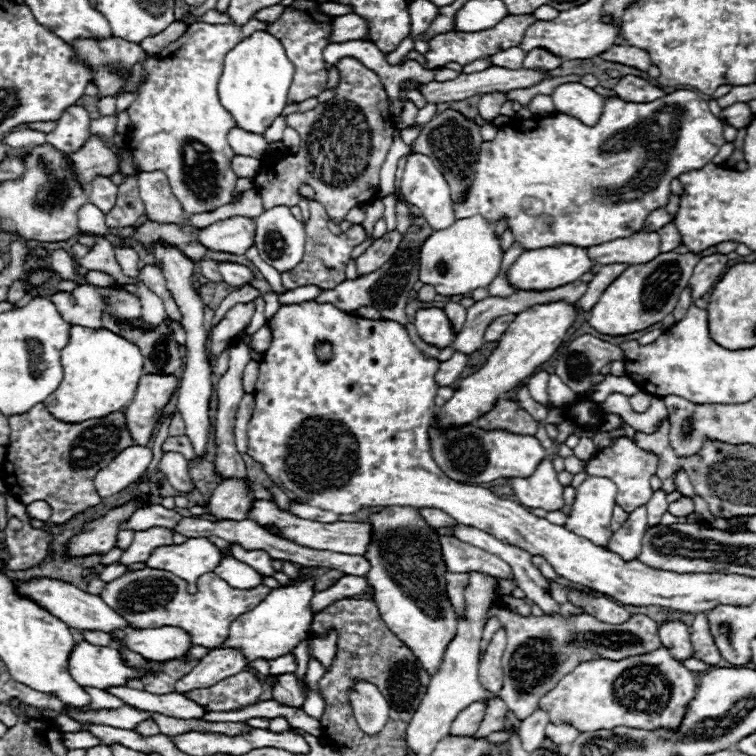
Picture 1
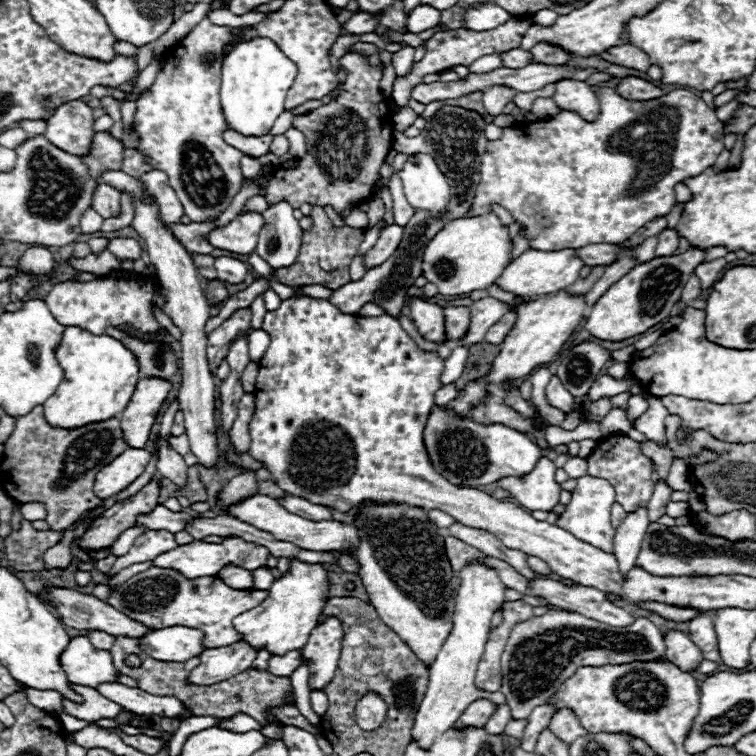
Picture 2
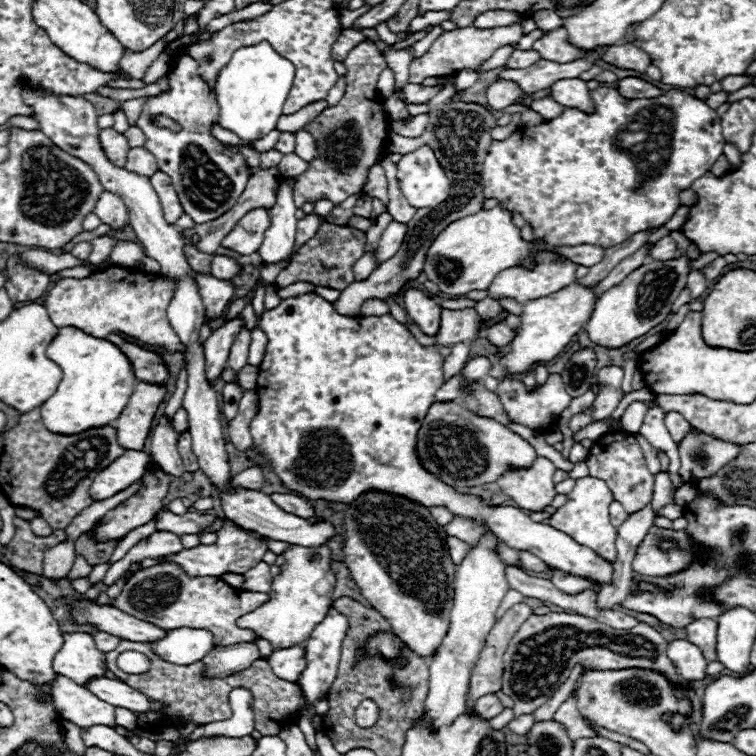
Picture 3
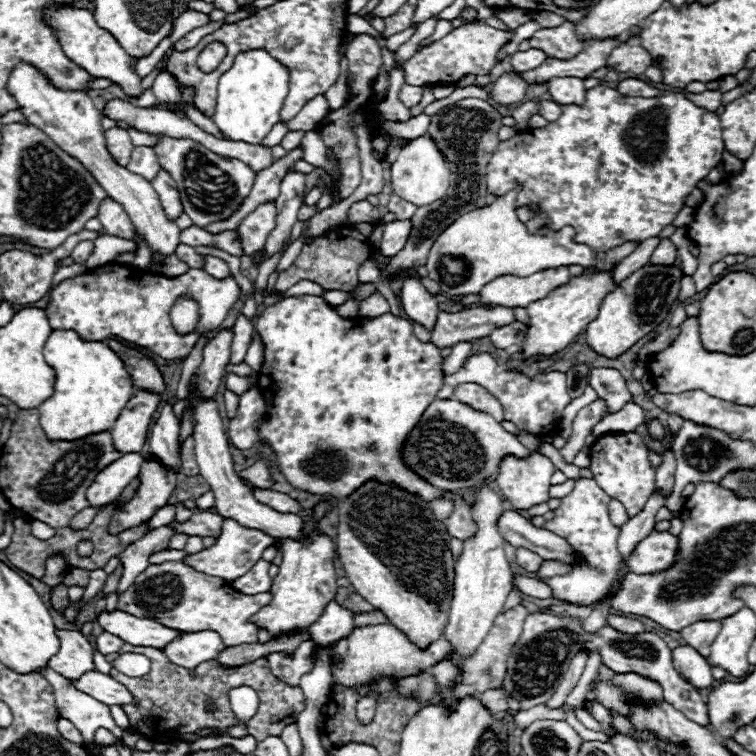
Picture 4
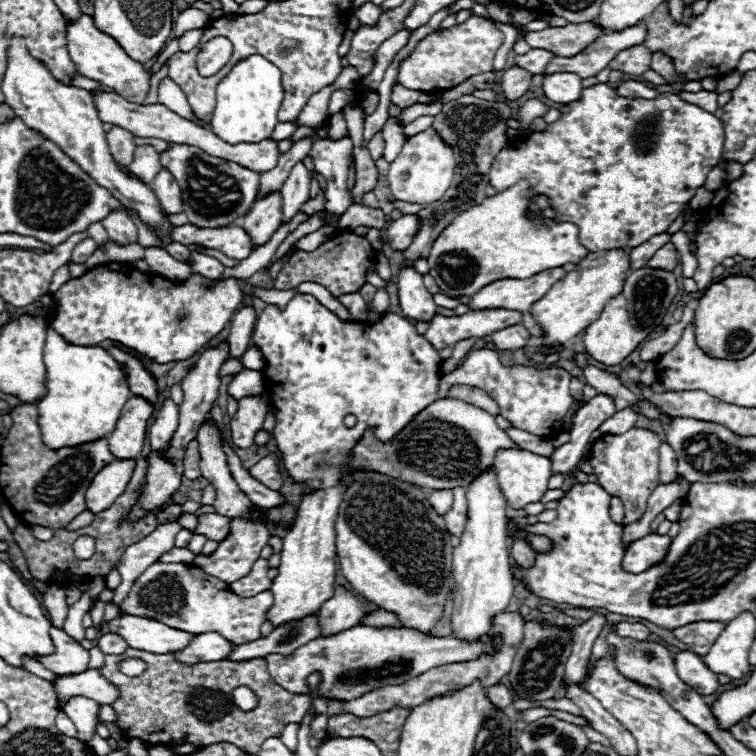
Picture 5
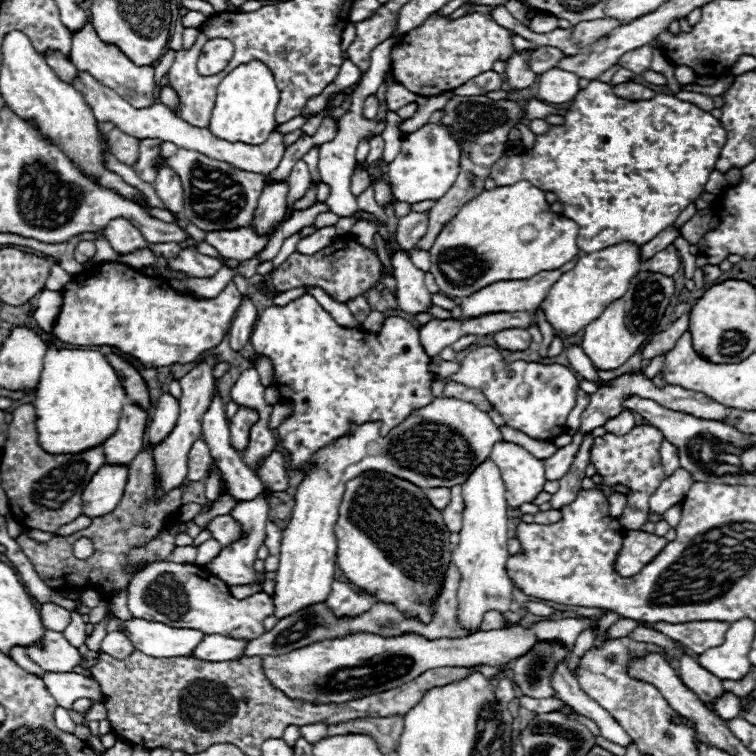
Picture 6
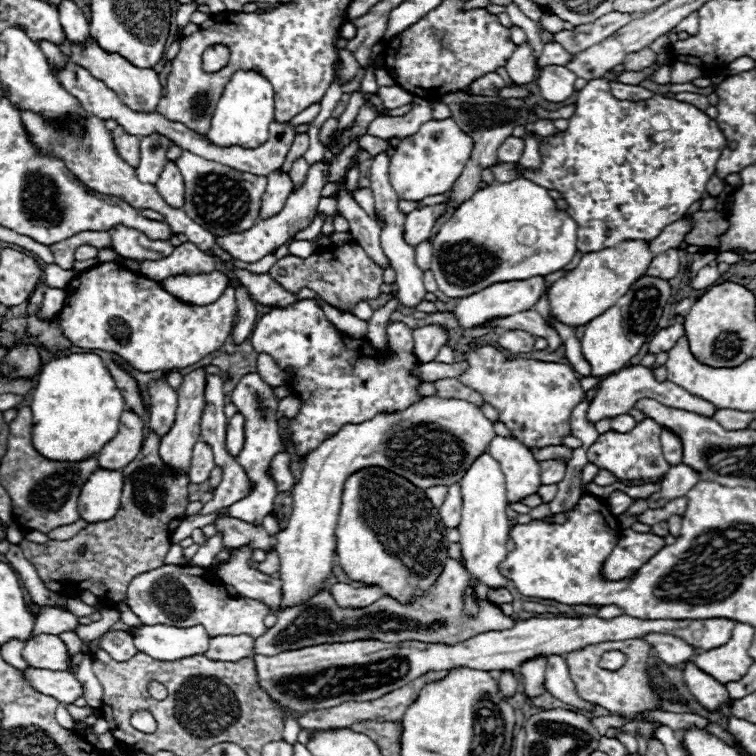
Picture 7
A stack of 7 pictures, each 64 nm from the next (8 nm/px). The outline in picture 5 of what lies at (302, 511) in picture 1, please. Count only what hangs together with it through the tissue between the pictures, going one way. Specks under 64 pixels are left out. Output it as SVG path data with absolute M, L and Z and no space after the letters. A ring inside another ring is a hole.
M224 438L224 450L226 450L226 456L228 456L228 466L230 466L230 472L234 476L234 480L238 482L240 490L258 506L262 508L276 508L276 506L282 506L284 504L284 496L276 490L270 490L266 486L262 486L258 480L254 480L248 470L242 466L240 458L234 454L228 438Z

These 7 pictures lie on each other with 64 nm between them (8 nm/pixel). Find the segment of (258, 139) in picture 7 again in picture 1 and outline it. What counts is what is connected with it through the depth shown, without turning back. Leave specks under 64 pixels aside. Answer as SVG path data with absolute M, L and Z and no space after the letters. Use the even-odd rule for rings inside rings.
M258 30L252 36L240 40L226 54L218 82L220 104L234 116L238 128L262 134L272 124L272 120L280 116L282 108L286 106L292 76L294 76L294 66L288 60L280 40L268 34L266 30Z

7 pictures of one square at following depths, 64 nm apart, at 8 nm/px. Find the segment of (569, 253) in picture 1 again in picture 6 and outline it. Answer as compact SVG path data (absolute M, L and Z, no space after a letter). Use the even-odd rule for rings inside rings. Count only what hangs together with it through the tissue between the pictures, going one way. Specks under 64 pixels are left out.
M560 270L540 272L528 280L496 282L462 300L462 318L492 314L492 312L530 312L544 300L552 284L562 276Z

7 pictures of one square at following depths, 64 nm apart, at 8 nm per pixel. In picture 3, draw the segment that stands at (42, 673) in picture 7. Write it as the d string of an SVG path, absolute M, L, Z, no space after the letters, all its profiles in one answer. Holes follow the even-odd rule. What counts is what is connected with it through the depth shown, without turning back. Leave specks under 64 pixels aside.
M94 678L86 684L86 688L92 690L100 700L108 704L112 702L112 706L128 708L132 712L152 712L164 708L164 702L154 702L148 696L142 696L138 690L130 688L128 684L112 678Z

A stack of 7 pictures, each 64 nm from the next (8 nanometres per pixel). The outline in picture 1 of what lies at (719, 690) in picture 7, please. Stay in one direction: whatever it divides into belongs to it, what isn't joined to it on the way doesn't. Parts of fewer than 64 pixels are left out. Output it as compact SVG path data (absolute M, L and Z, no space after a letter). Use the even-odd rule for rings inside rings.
M680 620L674 622L660 622L658 634L662 638L662 644L670 650L670 654L676 660L684 660L692 656L692 644L690 644L690 632L688 626Z

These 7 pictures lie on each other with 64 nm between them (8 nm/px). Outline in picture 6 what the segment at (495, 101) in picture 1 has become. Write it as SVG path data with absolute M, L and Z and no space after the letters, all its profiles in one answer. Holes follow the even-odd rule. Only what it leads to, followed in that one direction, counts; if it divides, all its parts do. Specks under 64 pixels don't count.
M522 52L522 54L514 54L510 60L508 60L508 66L506 66L506 84L510 88L510 92L520 92L528 86L534 84L536 80L536 74L528 68L528 58L530 52Z

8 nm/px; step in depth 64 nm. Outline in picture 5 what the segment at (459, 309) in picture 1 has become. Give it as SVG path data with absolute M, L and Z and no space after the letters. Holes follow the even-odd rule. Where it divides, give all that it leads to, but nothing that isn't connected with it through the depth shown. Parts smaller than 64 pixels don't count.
M470 310L462 316L442 316L436 314L430 322L424 338L436 348L442 350L460 340L490 336L496 330L520 324L522 316L516 310Z

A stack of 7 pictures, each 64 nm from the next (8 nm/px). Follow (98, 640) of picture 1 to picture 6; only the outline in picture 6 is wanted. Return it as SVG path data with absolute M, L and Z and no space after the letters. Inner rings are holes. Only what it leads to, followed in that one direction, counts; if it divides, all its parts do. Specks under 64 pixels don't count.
M110 632L104 636L102 644L100 644L100 652L104 654L110 654L114 658L126 658L128 654L132 654L132 642L120 634L120 632Z

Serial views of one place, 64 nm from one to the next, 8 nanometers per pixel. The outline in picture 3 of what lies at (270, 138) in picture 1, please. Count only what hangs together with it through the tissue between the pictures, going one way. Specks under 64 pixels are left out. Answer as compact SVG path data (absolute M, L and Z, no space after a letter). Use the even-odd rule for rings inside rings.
M319 100L314 102L314 104L304 106L304 110L298 110L292 116L282 114L280 122L276 124L276 130L280 130L280 132L296 132L296 130L304 128L304 124L310 122L314 116L318 116L326 106L328 106L327 101Z

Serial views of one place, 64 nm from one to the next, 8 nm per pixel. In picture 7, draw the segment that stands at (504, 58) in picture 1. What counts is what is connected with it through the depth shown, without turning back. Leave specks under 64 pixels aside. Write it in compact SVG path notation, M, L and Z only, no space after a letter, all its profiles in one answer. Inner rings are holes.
M544 44L544 50L536 62L536 68L540 70L550 64L566 64L570 60L572 60L572 56L560 44Z

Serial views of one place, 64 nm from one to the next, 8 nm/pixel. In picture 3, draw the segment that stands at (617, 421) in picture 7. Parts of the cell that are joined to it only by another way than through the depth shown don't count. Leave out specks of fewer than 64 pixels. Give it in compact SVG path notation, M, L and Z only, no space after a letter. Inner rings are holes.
M638 400L632 402L632 404L626 408L624 416L622 416L622 430L624 430L624 432L638 432L640 424L642 424L642 420L644 420L646 410L648 410L648 406L646 406L644 402L638 402ZM600 420L600 422L590 422L586 428L574 432L574 442L580 442L584 438L592 438L592 440L598 440L600 436L604 436L608 432L608 424L606 420Z

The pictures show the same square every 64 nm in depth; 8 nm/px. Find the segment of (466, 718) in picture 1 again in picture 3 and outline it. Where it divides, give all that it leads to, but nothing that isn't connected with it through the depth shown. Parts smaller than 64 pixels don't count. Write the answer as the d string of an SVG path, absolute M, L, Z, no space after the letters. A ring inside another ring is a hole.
M486 694L486 696L480 696L480 698L472 704L472 710L476 710L476 714L480 714L480 718L490 720L490 718L494 718L496 714L500 714L500 712L504 710L504 706L500 704L500 700L498 700L494 694Z

